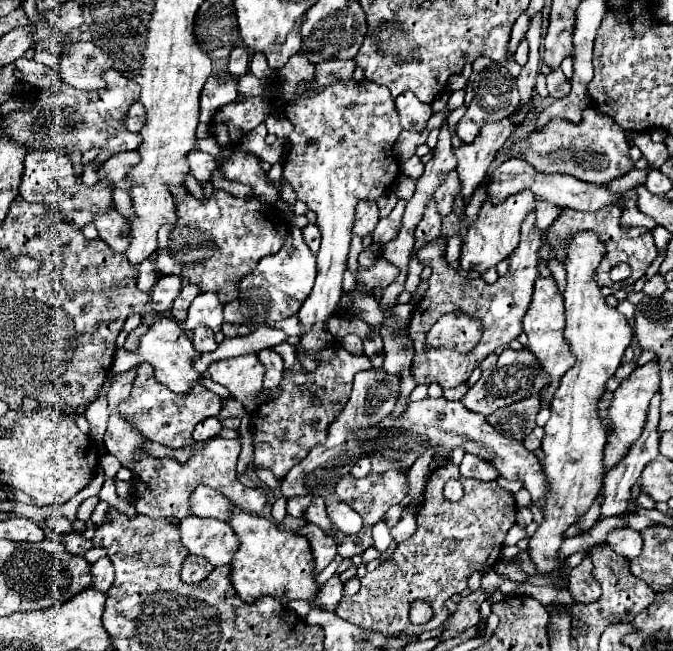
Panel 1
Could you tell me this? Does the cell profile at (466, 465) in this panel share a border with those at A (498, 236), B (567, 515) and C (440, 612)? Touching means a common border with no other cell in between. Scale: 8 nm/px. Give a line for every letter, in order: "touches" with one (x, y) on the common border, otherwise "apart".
A: apart
B: apart
C: touches (472, 477)

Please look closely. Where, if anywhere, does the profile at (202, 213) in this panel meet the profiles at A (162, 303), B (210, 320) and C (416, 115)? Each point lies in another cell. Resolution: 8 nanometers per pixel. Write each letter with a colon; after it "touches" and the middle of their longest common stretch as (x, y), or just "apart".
A: touches (171, 274)
B: touches (216, 295)
C: apart

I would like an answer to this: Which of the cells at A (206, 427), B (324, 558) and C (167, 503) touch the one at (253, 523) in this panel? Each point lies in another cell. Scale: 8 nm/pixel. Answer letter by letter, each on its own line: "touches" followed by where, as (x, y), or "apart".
A: apart
B: touches (310, 550)
C: touches (245, 510)

